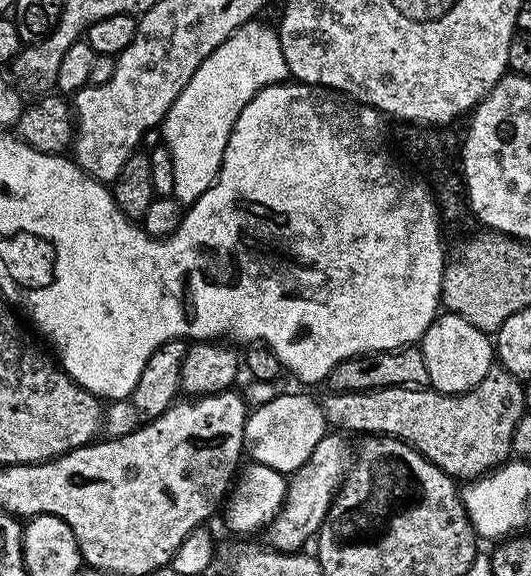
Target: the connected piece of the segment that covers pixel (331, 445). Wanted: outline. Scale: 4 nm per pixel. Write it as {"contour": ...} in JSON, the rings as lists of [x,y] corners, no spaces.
{"contour":[[[328,435],[316,443],[316,451],[308,455],[308,459],[289,478],[286,487],[286,502],[282,504],[282,510],[270,520],[270,524],[264,530],[265,544],[271,549],[279,549],[281,553],[297,553],[307,548],[306,544],[315,540],[320,526],[328,515],[330,505],[334,502],[338,488],[346,480],[346,474],[350,472],[352,464],[352,449],[346,446],[347,438],[342,435]]]}

